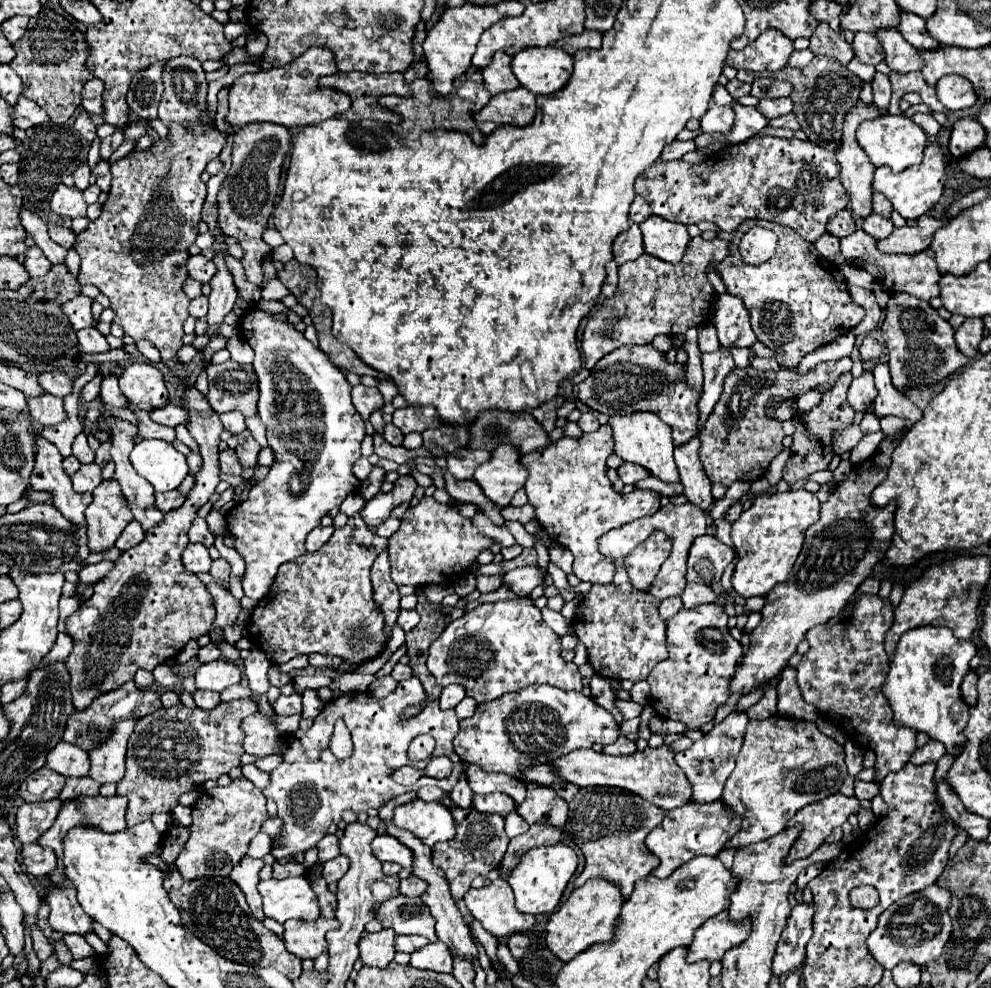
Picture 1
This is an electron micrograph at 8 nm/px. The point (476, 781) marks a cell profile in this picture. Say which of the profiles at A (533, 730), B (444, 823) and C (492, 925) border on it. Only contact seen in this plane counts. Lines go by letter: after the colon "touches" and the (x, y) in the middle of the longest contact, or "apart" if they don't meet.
A: touches (493, 771)
B: apart
C: apart

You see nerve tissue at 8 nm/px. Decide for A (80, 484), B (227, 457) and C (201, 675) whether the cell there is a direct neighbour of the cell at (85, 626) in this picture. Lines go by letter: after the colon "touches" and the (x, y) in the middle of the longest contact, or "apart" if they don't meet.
A: apart
B: touches (219, 461)
C: apart

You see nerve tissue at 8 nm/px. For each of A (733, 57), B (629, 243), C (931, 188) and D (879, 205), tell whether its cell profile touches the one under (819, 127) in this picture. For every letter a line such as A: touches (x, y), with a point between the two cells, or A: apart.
A: touches (778, 70)
B: apart
C: apart
D: apart

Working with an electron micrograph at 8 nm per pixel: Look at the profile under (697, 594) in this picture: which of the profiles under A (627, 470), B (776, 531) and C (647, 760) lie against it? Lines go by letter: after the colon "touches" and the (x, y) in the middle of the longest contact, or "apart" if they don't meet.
A: apart
B: apart
C: apart

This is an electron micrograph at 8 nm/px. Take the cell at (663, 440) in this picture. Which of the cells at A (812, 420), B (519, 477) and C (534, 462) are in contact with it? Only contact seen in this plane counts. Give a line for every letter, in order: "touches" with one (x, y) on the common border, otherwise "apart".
A: apart
B: apart
C: touches (612, 436)

